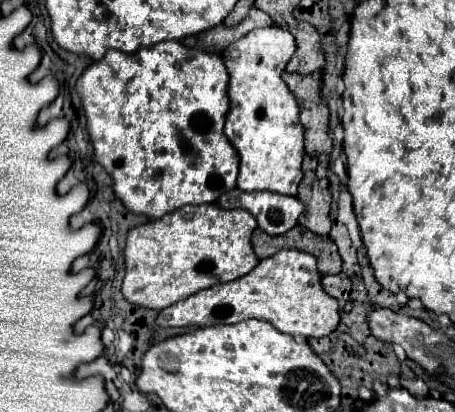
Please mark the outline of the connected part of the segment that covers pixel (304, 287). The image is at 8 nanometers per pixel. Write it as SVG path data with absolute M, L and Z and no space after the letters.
M279 250L273 258L261 260L255 270L241 276L239 280L217 284L193 294L159 312L159 326L215 326L215 324L237 324L249 318L265 320L279 332L301 336L301 338L323 338L329 336L339 324L339 306L321 286L321 274L317 272L315 258L299 250Z

